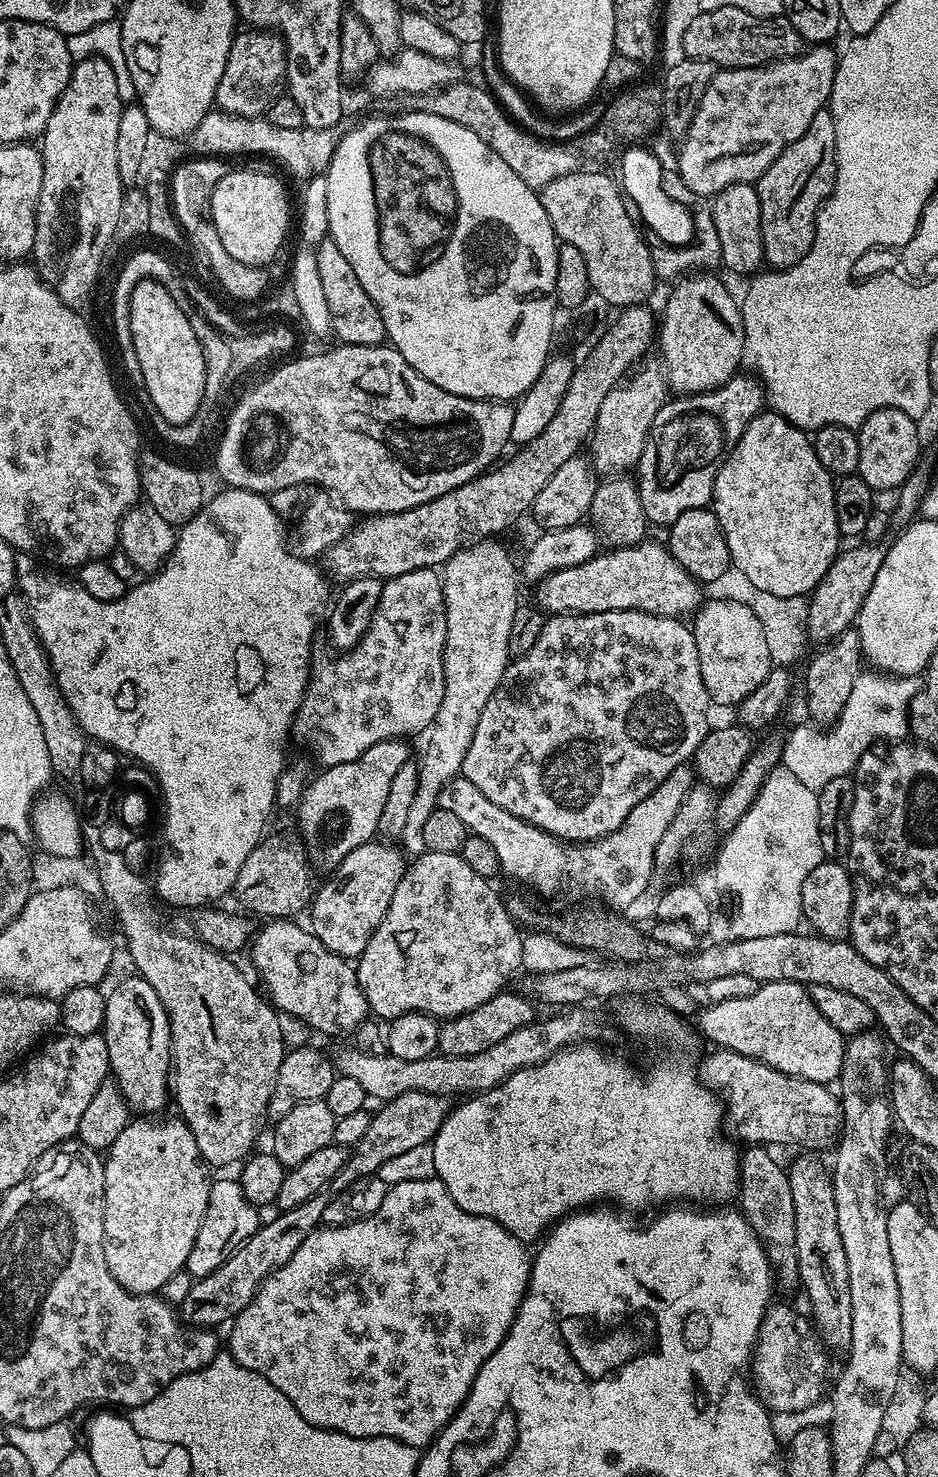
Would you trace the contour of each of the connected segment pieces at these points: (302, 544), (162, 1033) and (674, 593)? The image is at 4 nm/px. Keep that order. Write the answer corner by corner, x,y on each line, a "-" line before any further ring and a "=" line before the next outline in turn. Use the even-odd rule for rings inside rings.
295,484
271,493
272,508
280,515
281,521
290,526
286,536
290,541
293,556
301,560
315,561
316,556
323,557
329,548
333,548
354,527
353,513
337,502
318,484
=
131,974
111,993
107,993
104,1001
104,1026
102,1035
108,1051
108,1067
111,1079
120,1087
126,1098
129,1109
136,1114
160,1114
164,1103
170,1100
170,1065
172,1062
172,1039
170,1024
158,994
154,994
154,986
146,982
138,974
=
645,542
605,551
593,560
582,562
582,566
550,574
539,581
537,588
540,588
536,592
539,607
548,614
638,610
655,616
688,618
702,604
702,584
676,561
663,543

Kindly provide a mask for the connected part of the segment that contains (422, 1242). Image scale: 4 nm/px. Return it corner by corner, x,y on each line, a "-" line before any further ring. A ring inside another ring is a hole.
433,1178
418,1182
398,1182
389,1187
386,1198
382,1198
382,1206
378,1206
374,1214
361,1220
351,1220
349,1224
314,1229
310,1238
306,1238
306,1242
302,1242
302,1246
294,1250
294,1258
290,1258
290,1262
267,1276
250,1306
246,1306
246,1310
242,1310
242,1314
231,1321
227,1329
227,1351
243,1368
254,1370
278,1390
282,1390
282,1394
290,1398
290,1402
298,1410
298,1414
306,1418
306,1422
347,1436
389,1436
414,1449
423,1450
436,1439
436,1435
463,1406
478,1370
484,1365
486,1358
490,1358
490,1354
498,1350
516,1313
520,1311
520,1303
528,1289
530,1271
530,1252
524,1248
527,1248
525,1241
510,1235
498,1222
462,1210
462,1206
458,1206
458,1202
450,1198
441,1180

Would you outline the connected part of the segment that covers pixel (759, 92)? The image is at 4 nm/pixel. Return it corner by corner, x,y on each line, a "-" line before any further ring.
812,46
807,50
801,51
799,56
790,56
777,60
776,63
763,68
725,68
717,71
716,76
706,90
706,94
700,100
700,105
692,116
692,124
682,137
684,145
680,148
678,171
680,177
684,179
685,186
692,191
693,197
708,196
707,198
715,198
726,186
731,184
752,184
759,180
760,175
776,161
777,156
782,154
782,150
786,150
786,146
790,146
798,138
802,138
802,134
806,134
806,126
810,126
810,121
814,119
814,114
825,111
828,99
832,97
837,63
838,52
835,52
832,46

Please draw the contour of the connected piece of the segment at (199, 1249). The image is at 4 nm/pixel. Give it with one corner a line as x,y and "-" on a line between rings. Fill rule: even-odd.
213,1179
210,1198
206,1202
206,1214
202,1214
202,1226
198,1226
198,1238
194,1238
194,1246
190,1249
190,1258
184,1263
186,1271
193,1278
199,1278
206,1274
214,1274
246,1238
256,1233
256,1229
262,1223
261,1213
242,1194
242,1186
239,1179
232,1180

